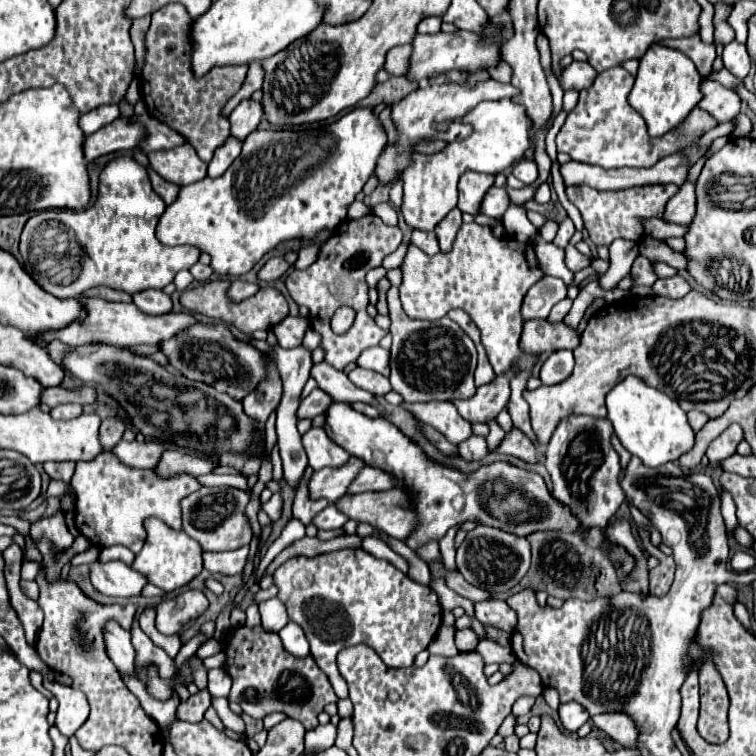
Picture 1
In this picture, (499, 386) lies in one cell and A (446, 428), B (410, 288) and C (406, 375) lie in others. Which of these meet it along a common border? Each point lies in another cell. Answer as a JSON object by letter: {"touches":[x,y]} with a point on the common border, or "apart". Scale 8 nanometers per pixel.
{"A":{"touches":[458,412]},"B":{"touches":[510,391]},"C":{"touches":[466,398]}}

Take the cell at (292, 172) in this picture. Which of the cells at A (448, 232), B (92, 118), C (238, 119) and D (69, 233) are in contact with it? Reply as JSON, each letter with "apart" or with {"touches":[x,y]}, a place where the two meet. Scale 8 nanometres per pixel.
{"A":"apart","B":"apart","C":{"touches":[248,136]},"D":{"touches":[171,245]}}

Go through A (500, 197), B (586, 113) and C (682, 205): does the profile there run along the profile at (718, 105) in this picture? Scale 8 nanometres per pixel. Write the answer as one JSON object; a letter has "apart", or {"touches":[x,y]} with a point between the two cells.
{"A":"apart","B":{"touches":[709,113]},"C":"apart"}

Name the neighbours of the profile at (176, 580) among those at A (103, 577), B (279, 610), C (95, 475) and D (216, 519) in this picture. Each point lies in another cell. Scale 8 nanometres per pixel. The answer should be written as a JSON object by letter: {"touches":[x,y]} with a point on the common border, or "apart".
{"A":{"touches":[139,572]},"B":"apart","C":{"touches":[146,530]},"D":{"touches":[192,538]}}

